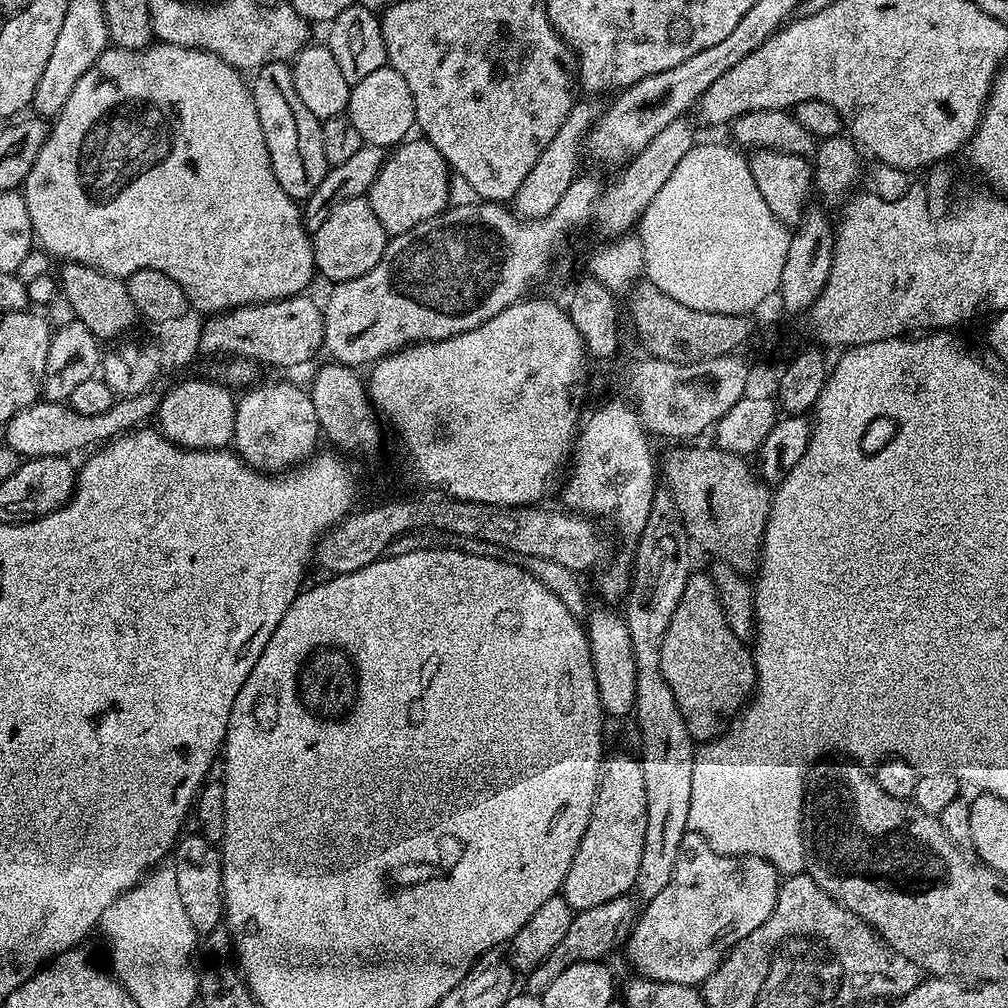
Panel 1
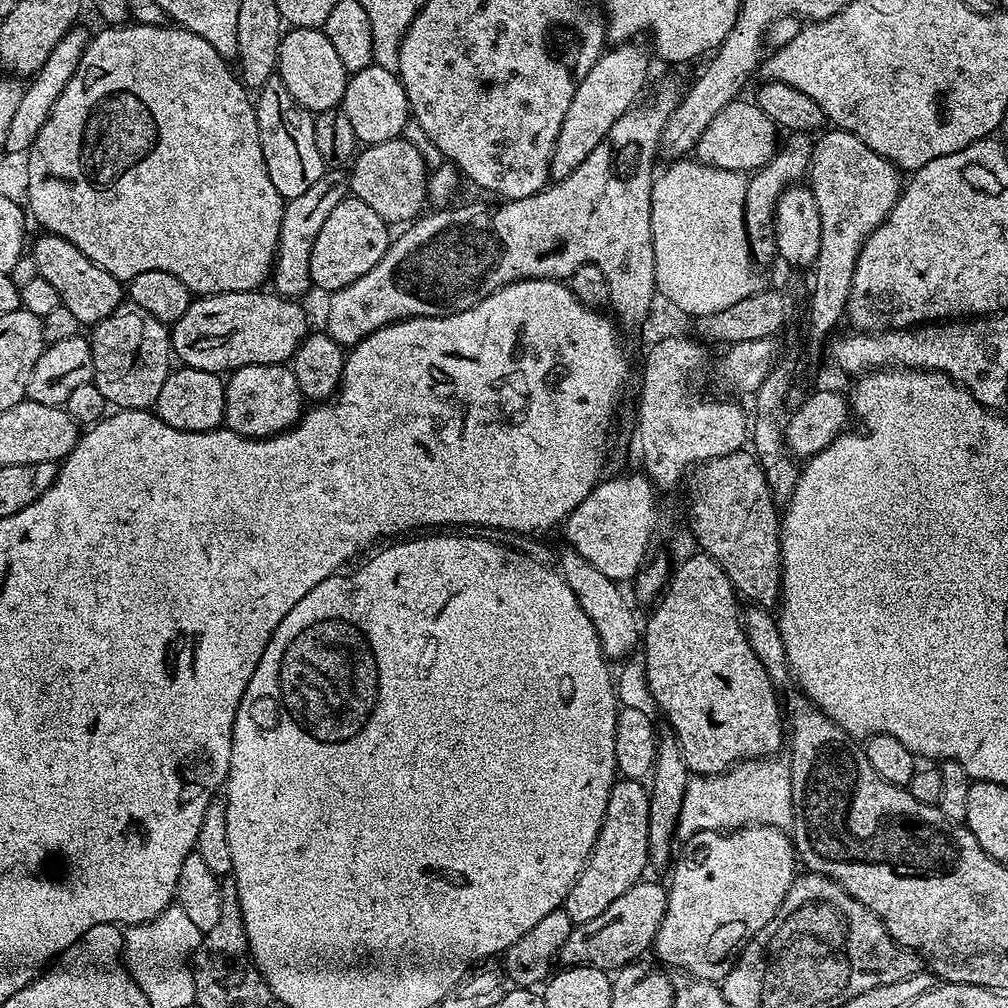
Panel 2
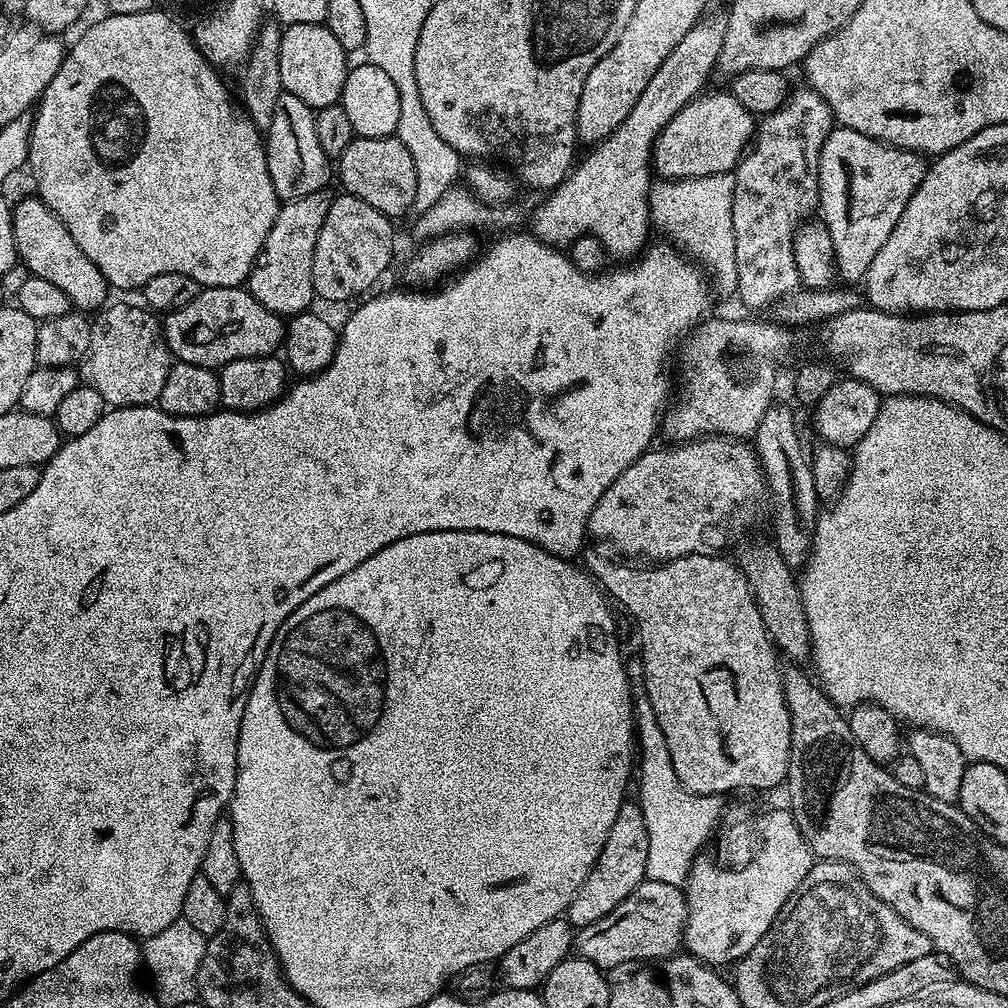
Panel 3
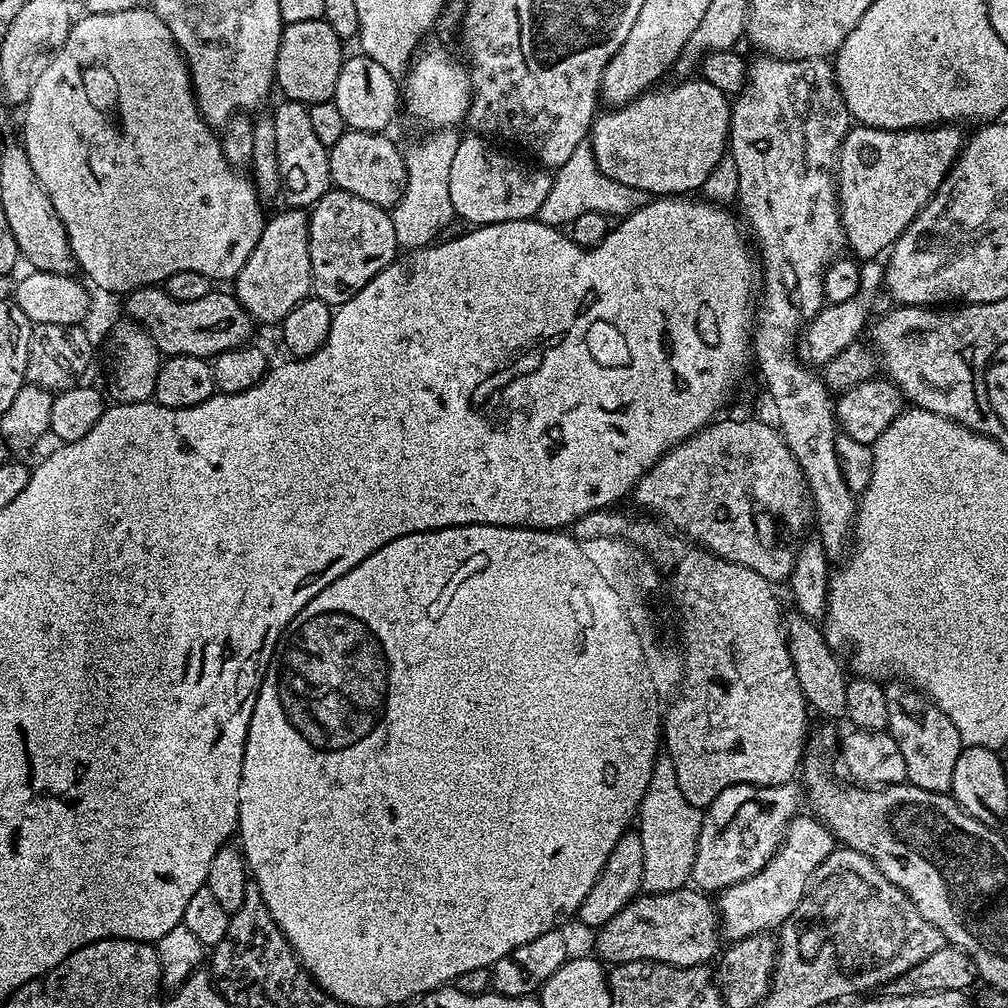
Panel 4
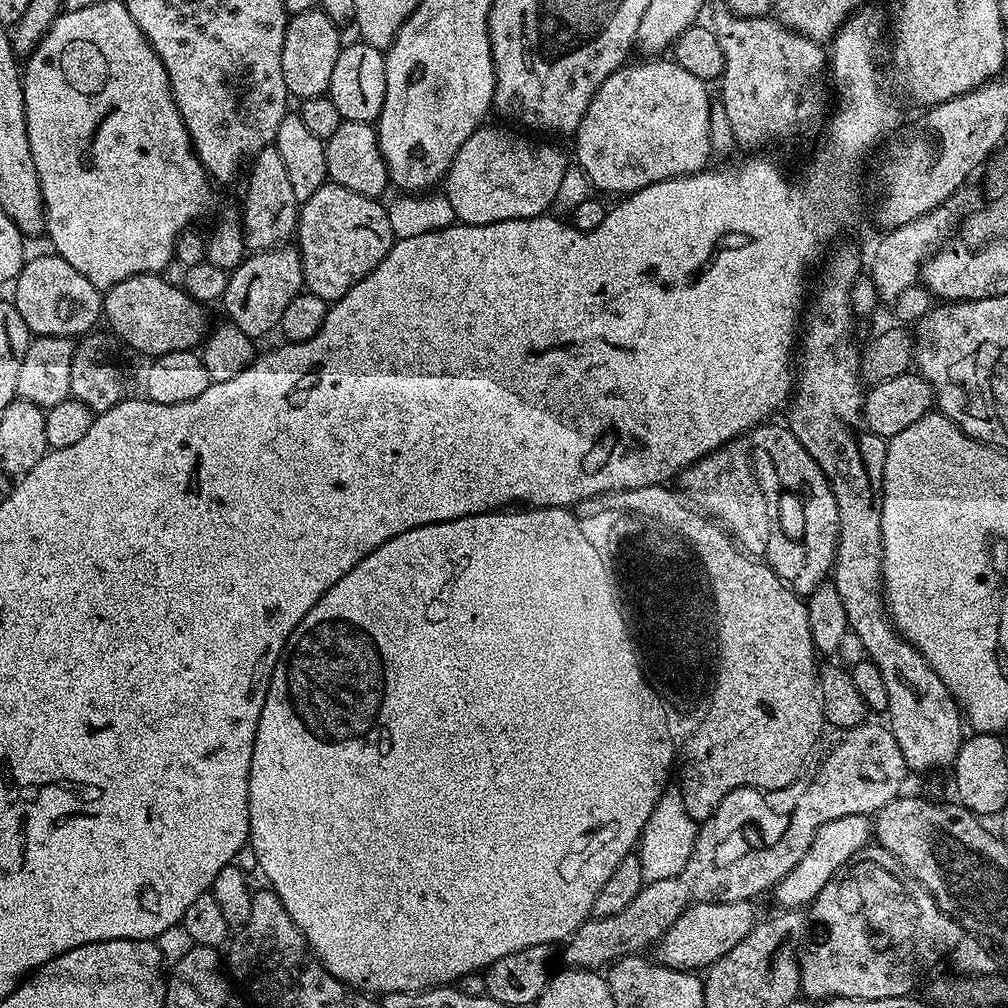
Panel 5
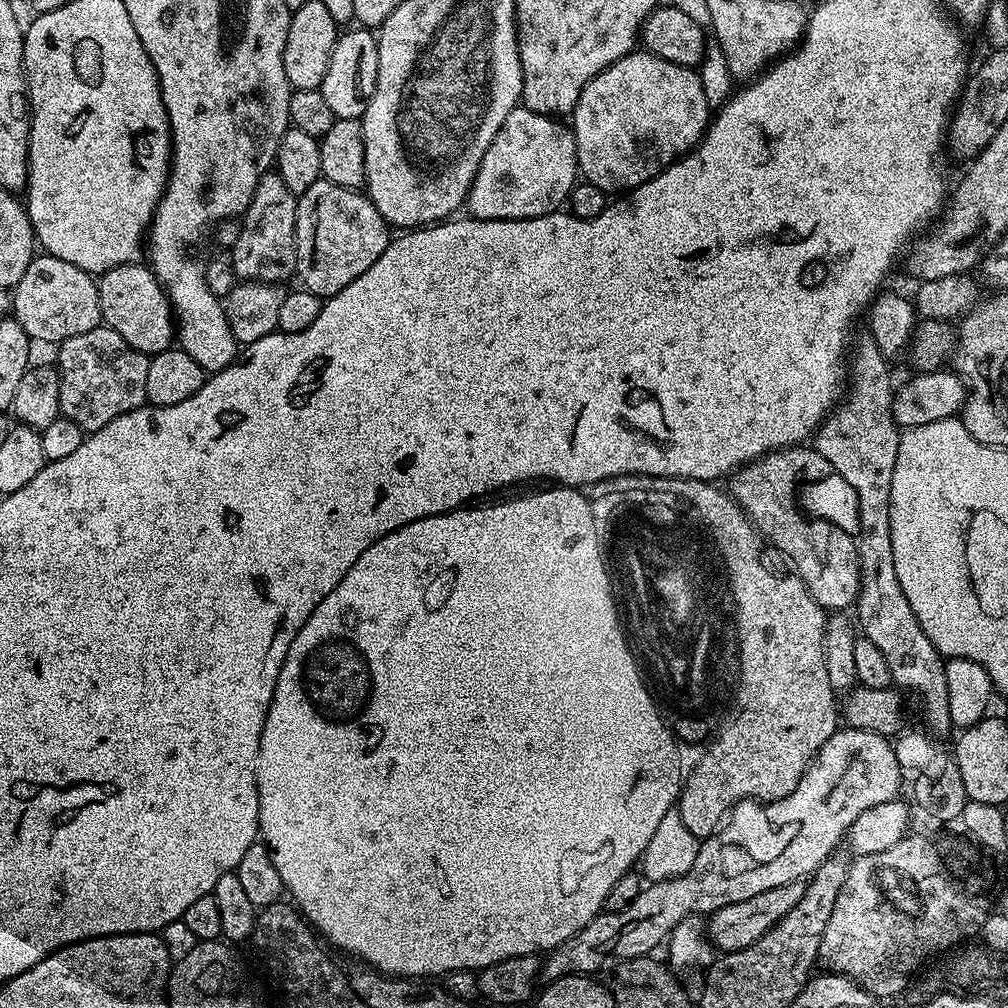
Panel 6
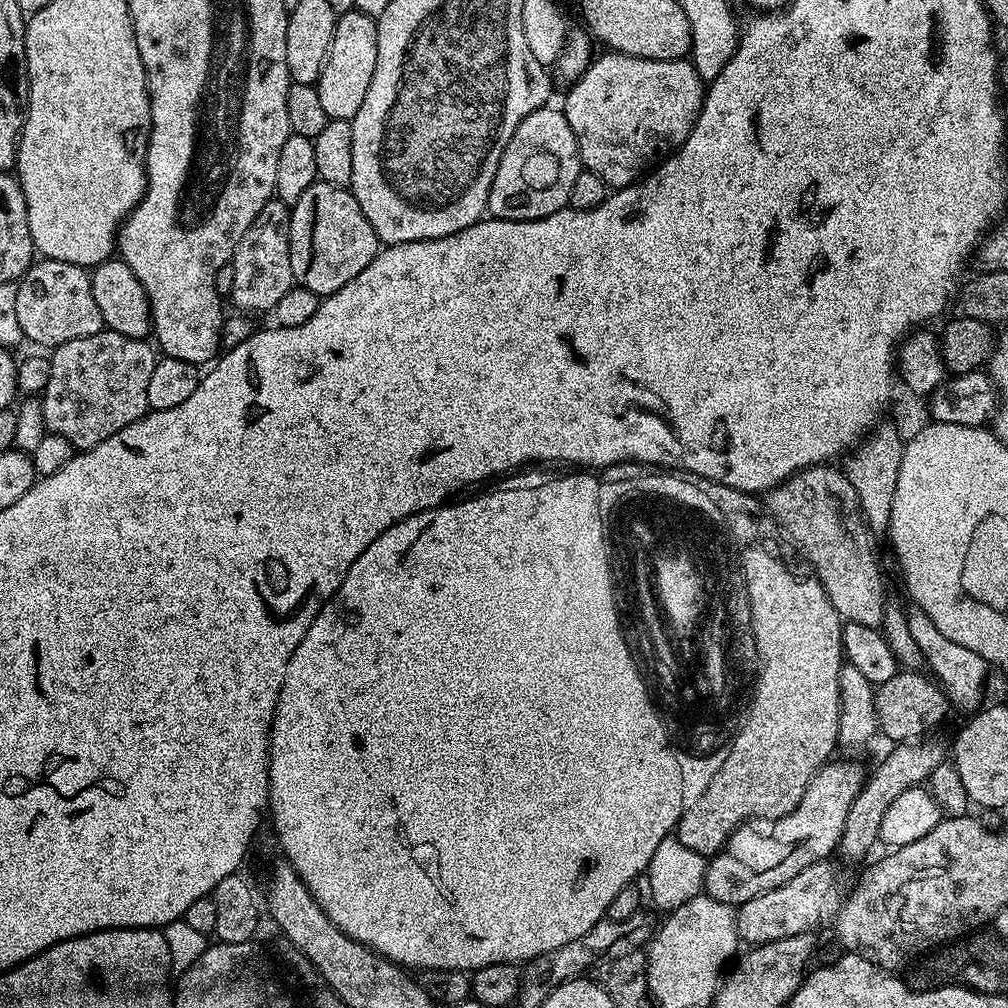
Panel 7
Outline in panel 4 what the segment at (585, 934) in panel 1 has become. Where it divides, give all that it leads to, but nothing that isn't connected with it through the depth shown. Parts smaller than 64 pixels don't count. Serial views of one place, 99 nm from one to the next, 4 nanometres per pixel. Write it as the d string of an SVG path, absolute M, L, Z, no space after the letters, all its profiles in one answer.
M692 886L641 894L598 929L595 955L608 966L639 960L653 960L679 968L707 965L708 959L717 955L722 944L718 908L708 900L711 899L705 893Z

